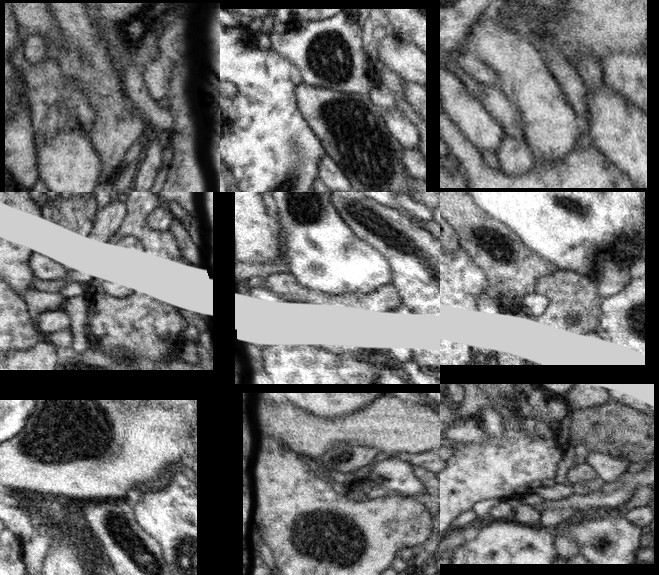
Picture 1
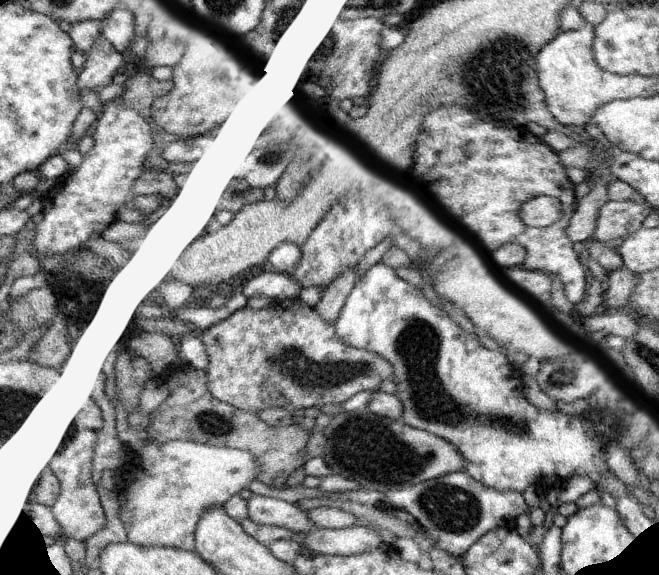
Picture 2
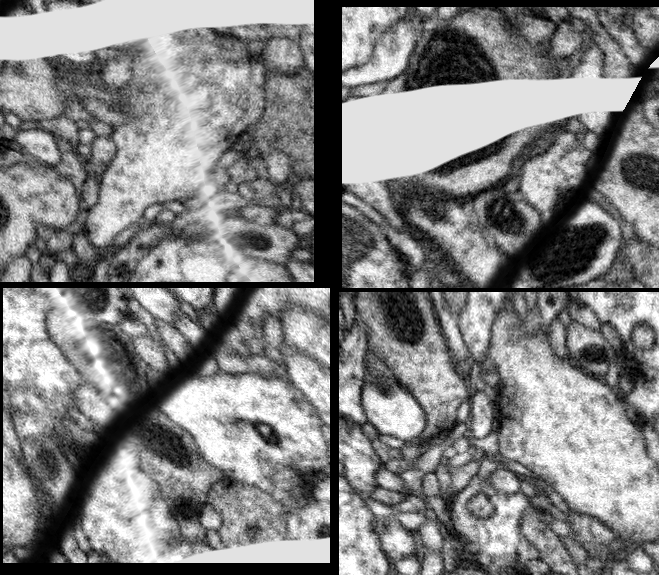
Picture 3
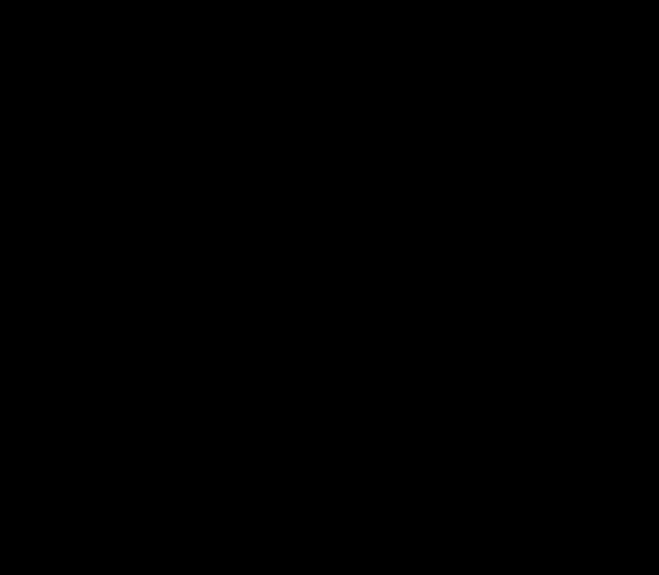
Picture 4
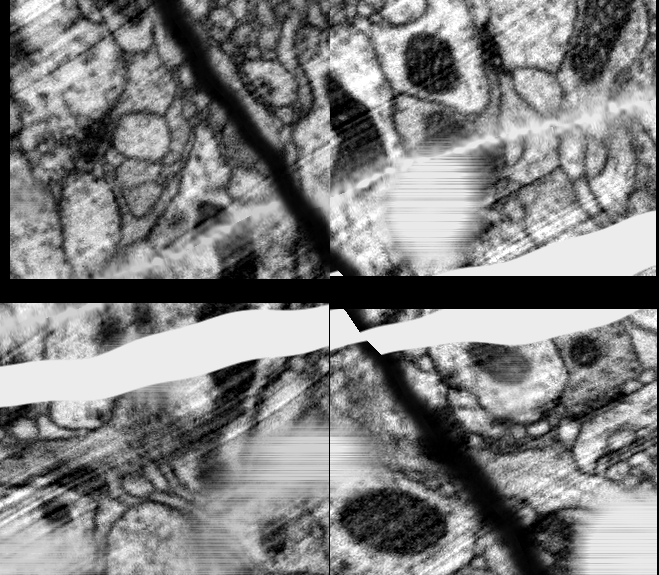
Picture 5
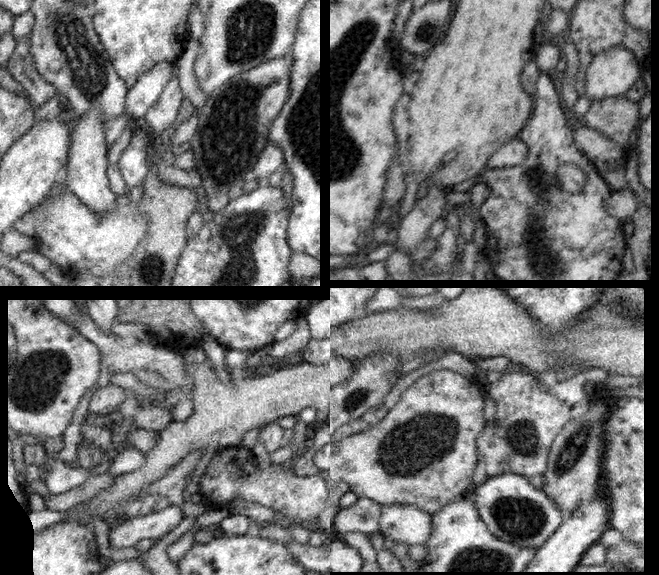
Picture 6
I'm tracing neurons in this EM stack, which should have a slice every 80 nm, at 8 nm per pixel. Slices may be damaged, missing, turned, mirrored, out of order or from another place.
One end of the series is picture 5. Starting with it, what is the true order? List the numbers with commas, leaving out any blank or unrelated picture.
5, 6, 2, 1, 3

